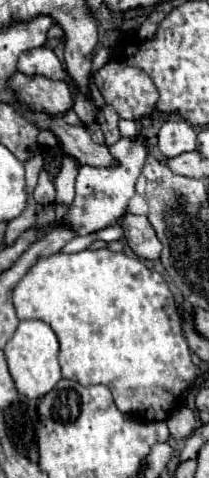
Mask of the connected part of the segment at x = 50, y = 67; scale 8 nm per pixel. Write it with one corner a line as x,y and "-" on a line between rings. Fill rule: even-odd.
39,47
39,49
31,49
23,53
17,61
17,71
25,75
43,75
49,79
63,79
69,85
73,85
73,81
69,79
67,71
61,67
55,53
47,47

